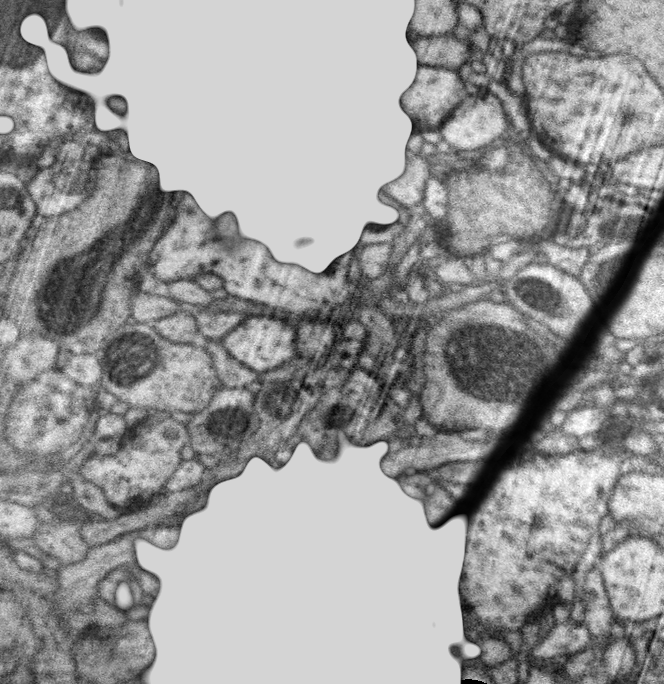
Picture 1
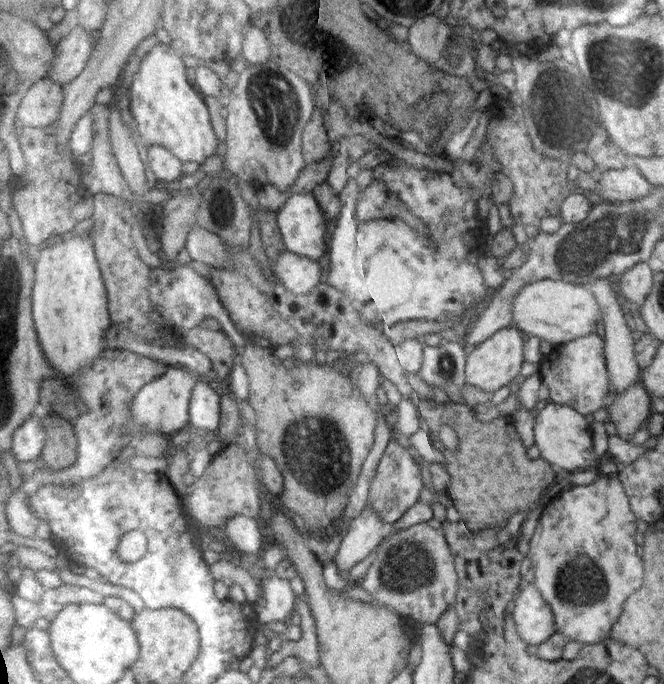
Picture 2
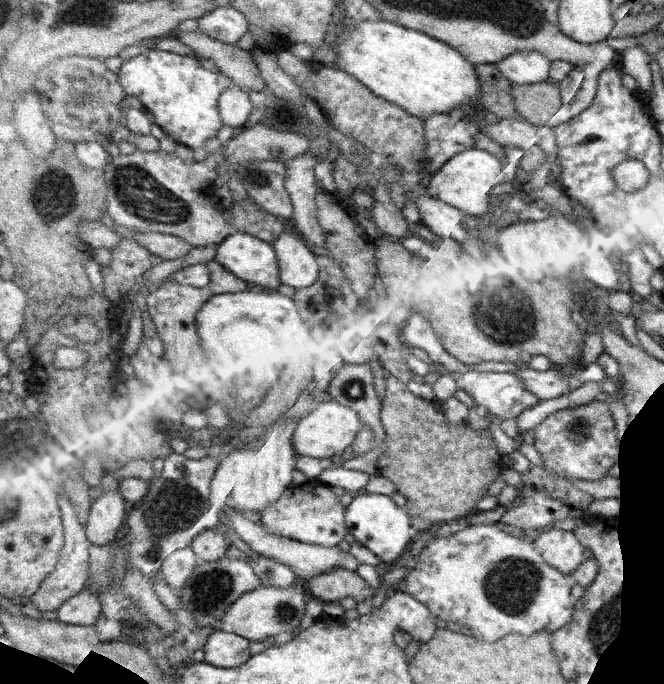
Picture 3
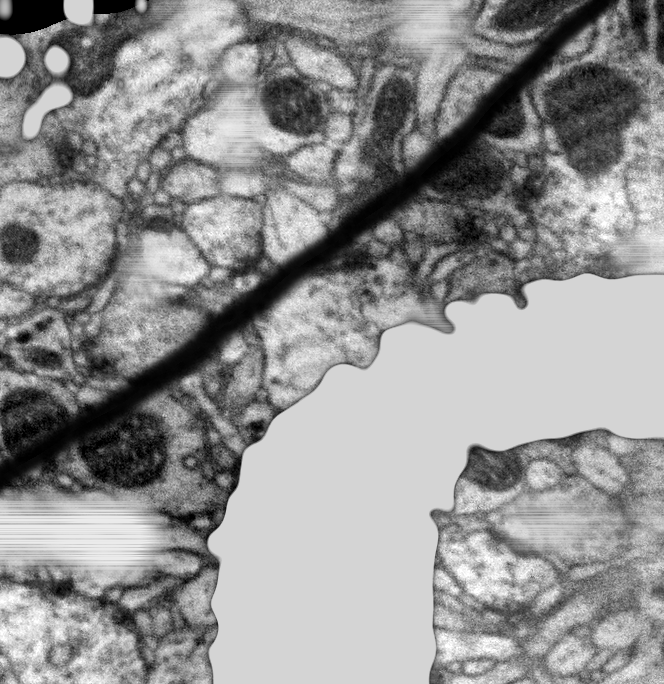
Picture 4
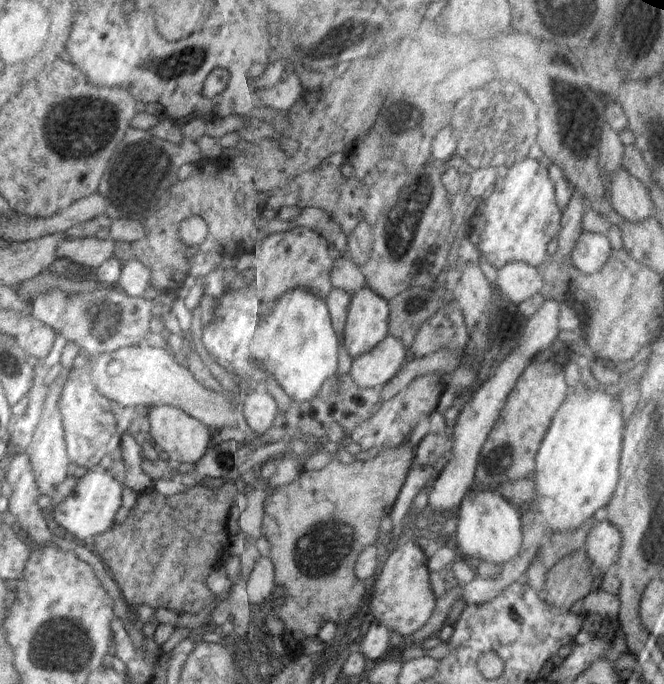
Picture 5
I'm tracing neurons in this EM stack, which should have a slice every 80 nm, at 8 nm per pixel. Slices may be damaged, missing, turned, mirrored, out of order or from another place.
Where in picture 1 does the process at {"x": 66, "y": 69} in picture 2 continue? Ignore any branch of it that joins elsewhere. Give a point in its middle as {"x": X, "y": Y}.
{"x": 62, "y": 540}

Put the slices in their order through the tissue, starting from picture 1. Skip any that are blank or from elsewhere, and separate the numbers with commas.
1, 4, 2, 3, 5

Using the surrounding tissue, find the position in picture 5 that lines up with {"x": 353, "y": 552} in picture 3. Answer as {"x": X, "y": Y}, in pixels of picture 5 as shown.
{"x": 61, "y": 483}

